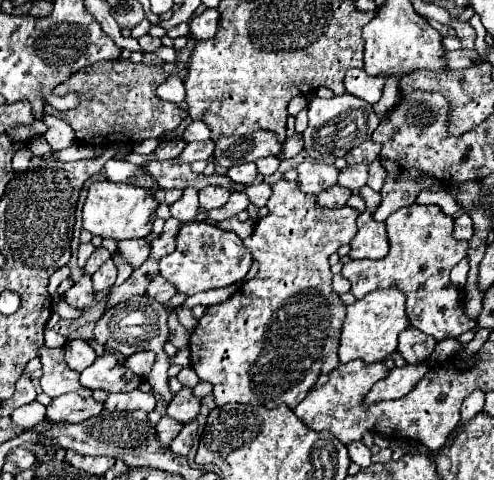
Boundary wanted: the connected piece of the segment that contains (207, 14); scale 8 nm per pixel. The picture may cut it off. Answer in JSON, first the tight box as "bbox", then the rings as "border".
{"bbox":[190,9,220,39],"border":[[[206,9],[200,17],[194,17],[190,21],[190,35],[196,39],[210,39],[216,35],[220,25],[220,11],[218,9]]]}

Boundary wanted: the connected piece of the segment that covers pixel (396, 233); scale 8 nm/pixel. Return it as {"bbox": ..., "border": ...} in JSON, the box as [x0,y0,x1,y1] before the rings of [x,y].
{"bbox":[342,205,474,339],"border":[[[410,205],[402,207],[386,219],[390,251],[378,261],[348,261],[342,267],[342,275],[352,283],[350,293],[356,299],[366,294],[398,285],[406,295],[406,313],[412,327],[432,335],[434,339],[458,337],[474,327],[474,321],[466,317],[464,309],[458,307],[458,289],[450,281],[450,271],[468,257],[468,243],[452,237],[454,219],[446,215],[438,205]]]}

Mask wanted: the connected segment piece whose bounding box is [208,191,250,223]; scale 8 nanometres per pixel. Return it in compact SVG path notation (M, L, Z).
M232 191L230 199L228 199L228 203L226 203L224 207L214 209L214 211L208 211L208 219L214 221L214 223L220 223L220 221L224 221L224 219L230 219L230 217L238 215L238 213L244 211L248 205L250 205L250 201L248 201L246 193L242 193L242 191Z

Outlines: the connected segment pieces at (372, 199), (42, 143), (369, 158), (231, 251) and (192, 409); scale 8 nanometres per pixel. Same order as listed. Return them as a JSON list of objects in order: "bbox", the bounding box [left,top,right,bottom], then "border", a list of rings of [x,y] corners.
[{"bbox":[360,187,380,213],"border":[[[362,187],[360,189],[360,197],[366,201],[366,209],[370,213],[374,213],[376,207],[378,207],[378,203],[380,203],[380,193],[374,193],[370,187]]]},{"bbox":[28,135,50,157],"border":[[[36,135],[36,137],[30,141],[28,149],[30,149],[34,155],[38,155],[38,157],[50,153],[50,145],[48,145],[48,141],[44,139],[44,135]]]},{"bbox":[346,139,382,165],"border":[[[368,139],[368,141],[360,143],[358,147],[350,149],[350,151],[346,153],[346,161],[348,161],[348,165],[356,165],[356,163],[372,163],[374,159],[378,159],[380,147],[382,147],[382,145],[378,145],[378,143],[374,143],[374,141]]]},{"bbox":[160,221,252,295],"border":[[[190,221],[180,227],[174,253],[160,259],[160,275],[166,277],[178,293],[194,295],[242,281],[250,271],[250,265],[252,255],[246,251],[242,239],[234,231],[224,231],[210,221]]]},{"bbox":[166,389,200,425],"border":[[[180,389],[180,393],[174,395],[174,399],[166,409],[166,413],[182,425],[194,421],[198,417],[198,411],[200,411],[200,399],[194,397],[190,389]]]}]

